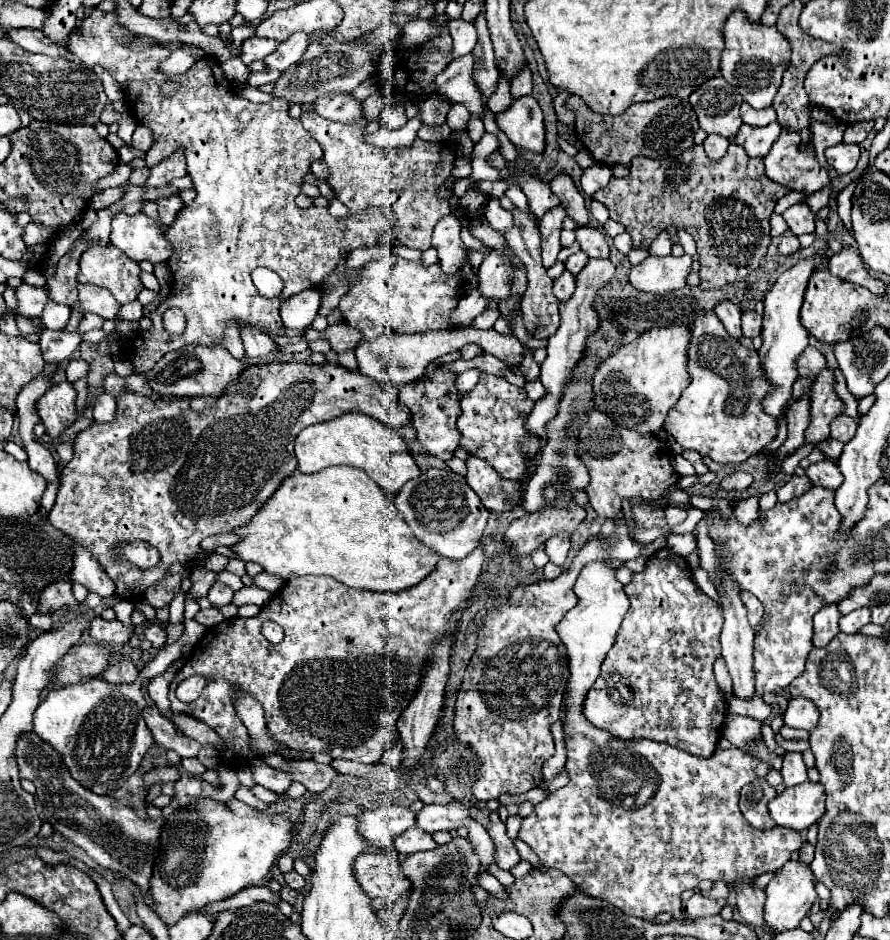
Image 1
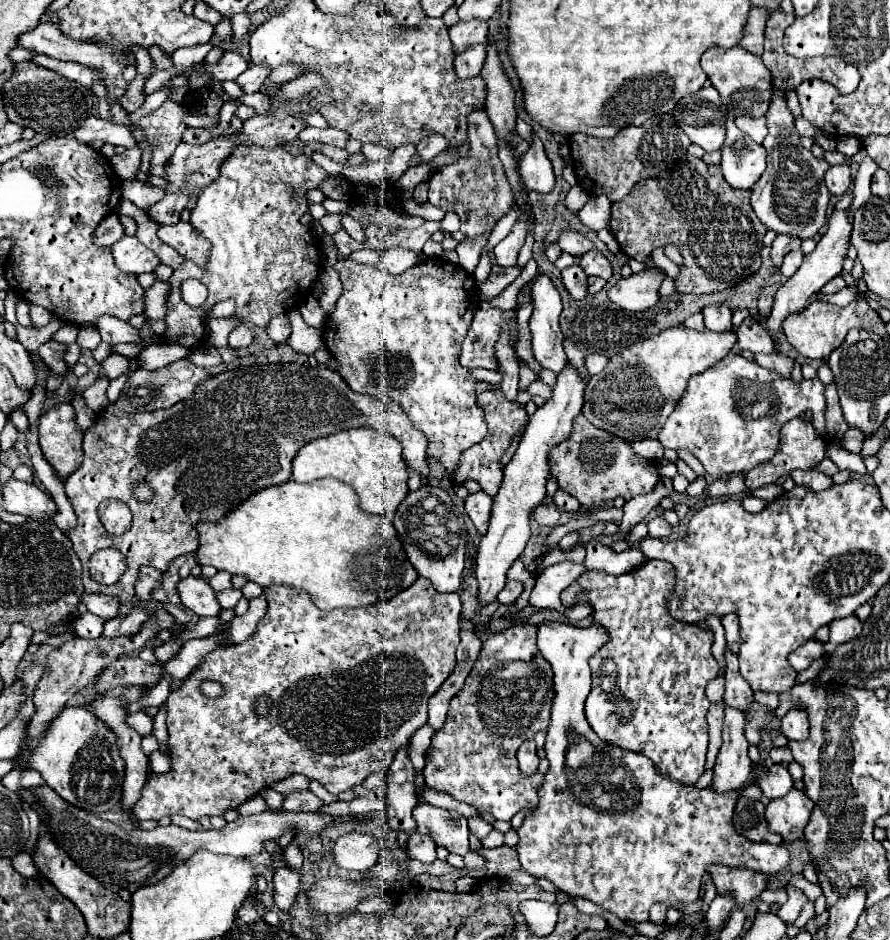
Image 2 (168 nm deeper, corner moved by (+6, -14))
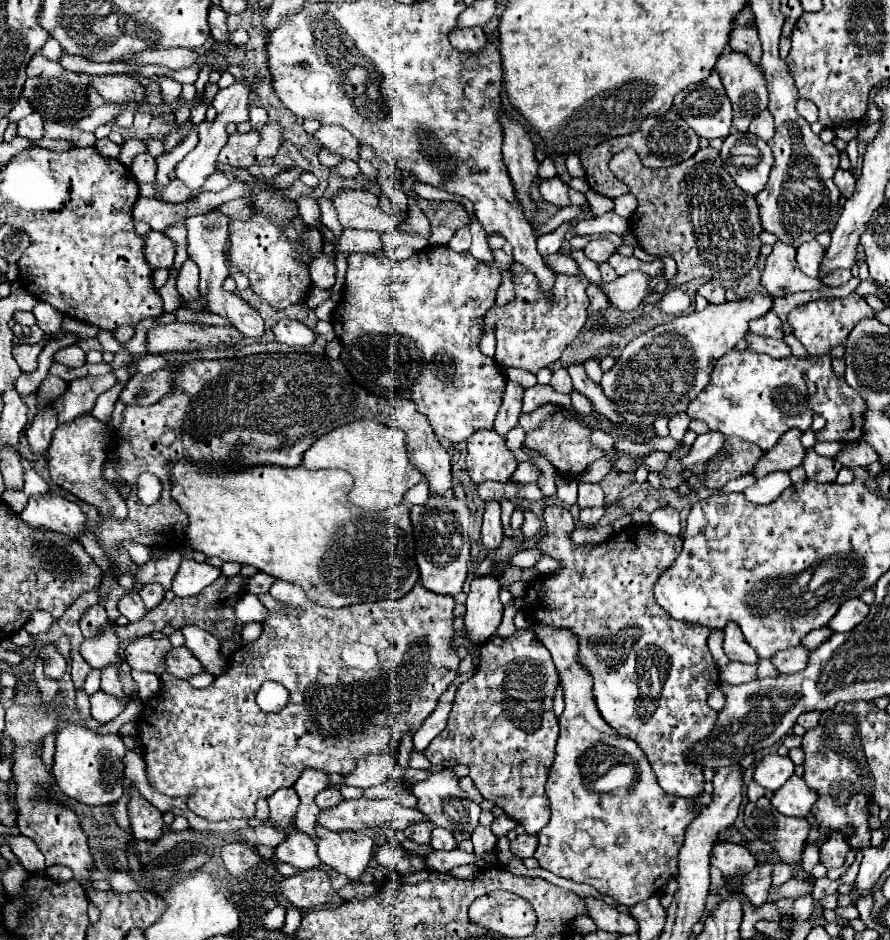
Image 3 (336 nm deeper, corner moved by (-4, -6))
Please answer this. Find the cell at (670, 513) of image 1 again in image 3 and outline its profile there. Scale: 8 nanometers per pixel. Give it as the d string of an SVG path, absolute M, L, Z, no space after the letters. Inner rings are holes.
M662 506L662 508L654 510L650 514L650 522L652 522L652 526L660 528L666 534L676 536L680 532L680 516L678 516L678 510L674 510L670 506Z

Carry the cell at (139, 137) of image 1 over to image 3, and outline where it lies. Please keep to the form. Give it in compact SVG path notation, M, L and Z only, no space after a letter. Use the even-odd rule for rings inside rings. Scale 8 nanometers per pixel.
M138 154L130 166L134 178L142 182L154 182L156 180L156 160L150 154Z

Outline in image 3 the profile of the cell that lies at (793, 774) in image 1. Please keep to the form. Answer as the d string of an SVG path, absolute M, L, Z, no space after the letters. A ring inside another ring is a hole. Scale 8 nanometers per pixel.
M766 754L754 768L754 782L766 790L778 790L794 774L794 762L788 756Z

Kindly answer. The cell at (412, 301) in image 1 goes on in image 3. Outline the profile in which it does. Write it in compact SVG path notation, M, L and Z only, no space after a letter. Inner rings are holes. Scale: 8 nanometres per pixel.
M428 246L406 260L376 258L372 254L348 256L342 300L332 314L334 332L342 342L340 362L358 384L364 384L366 392L412 400L418 412L428 416L434 434L440 438L460 442L480 428L492 430L506 390L506 378L496 362L478 350L478 342L484 330L484 314L496 302L502 274L512 264L514 258L502 250L496 250L494 262L488 264L476 260L470 252L454 252L448 246Z

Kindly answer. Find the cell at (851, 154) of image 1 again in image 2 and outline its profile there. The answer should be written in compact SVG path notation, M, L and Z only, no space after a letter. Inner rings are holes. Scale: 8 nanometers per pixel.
M840 164L840 166L830 166L826 172L826 186L830 190L830 194L834 196L842 196L848 192L852 176L850 176L850 166L848 164Z

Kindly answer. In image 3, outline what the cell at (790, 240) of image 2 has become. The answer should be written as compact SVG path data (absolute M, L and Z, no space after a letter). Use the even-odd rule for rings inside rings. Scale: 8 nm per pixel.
M778 242L774 244L774 250L766 260L760 282L774 296L824 288L820 280L808 278L804 272L800 272L796 264L796 250L786 248L786 244L778 244Z

